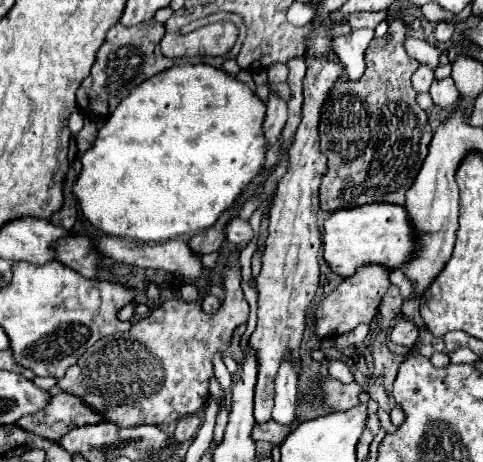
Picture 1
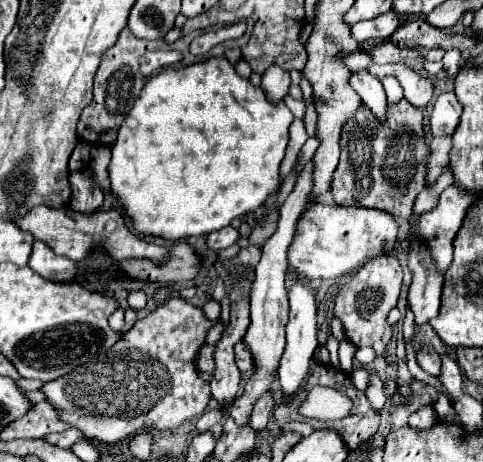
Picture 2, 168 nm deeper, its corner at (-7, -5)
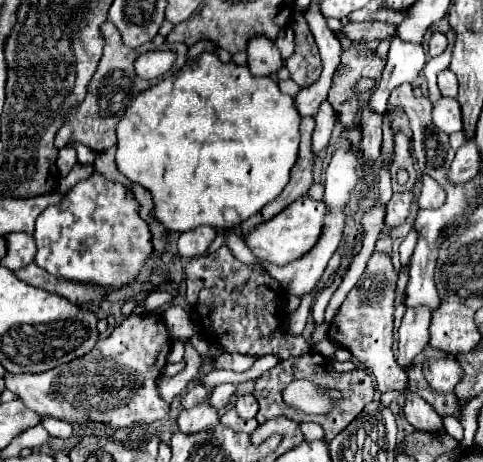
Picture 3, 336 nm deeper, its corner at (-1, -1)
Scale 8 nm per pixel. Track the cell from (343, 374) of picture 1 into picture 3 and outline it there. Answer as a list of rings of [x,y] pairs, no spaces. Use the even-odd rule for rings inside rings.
[[[333,284],[333,286],[323,288],[323,292],[317,296],[317,300],[315,300],[313,308],[311,308],[311,314],[313,314],[313,320],[315,320],[315,322],[321,322],[321,320],[323,320],[323,312],[325,312],[325,308],[327,308],[329,300],[331,300],[333,290],[335,290],[335,284]]]

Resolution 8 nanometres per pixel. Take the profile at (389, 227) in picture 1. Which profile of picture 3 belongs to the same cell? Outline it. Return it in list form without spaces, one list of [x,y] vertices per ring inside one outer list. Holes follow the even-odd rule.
[[[301,196],[299,200],[289,204],[283,212],[279,212],[275,218],[255,226],[247,234],[245,244],[259,260],[265,260],[265,262],[271,262],[277,266],[285,266],[285,264],[301,258],[301,254],[309,252],[315,246],[317,236],[323,226],[323,218],[325,218],[323,202],[313,202],[309,196]]]

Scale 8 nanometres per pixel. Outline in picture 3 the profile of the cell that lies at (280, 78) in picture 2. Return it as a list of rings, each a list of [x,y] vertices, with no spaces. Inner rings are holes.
[[[255,34],[247,44],[247,64],[255,76],[269,76],[283,66],[283,60],[273,40],[263,34]]]

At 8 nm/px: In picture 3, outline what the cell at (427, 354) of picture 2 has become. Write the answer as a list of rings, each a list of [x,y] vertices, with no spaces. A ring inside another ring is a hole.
[[[443,356],[437,360],[427,360],[423,364],[423,372],[425,372],[425,378],[431,384],[431,388],[435,392],[443,392],[443,394],[453,392],[455,386],[463,378],[463,368],[459,366],[459,362],[455,358],[449,358],[449,356]]]

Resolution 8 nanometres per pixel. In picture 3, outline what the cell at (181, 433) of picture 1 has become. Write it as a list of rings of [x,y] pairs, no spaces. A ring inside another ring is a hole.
[[[221,384],[213,390],[213,396],[211,396],[211,404],[215,406],[215,410],[221,410],[229,404],[231,396],[235,394],[235,384]]]

